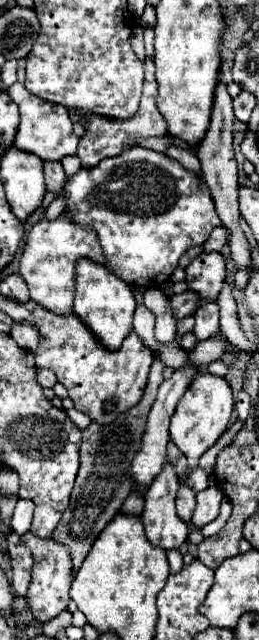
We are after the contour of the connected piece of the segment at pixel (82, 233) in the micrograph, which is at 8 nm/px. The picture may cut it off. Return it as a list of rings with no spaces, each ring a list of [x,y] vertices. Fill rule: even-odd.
[[[63,215],[55,221],[39,221],[33,225],[27,237],[27,245],[21,255],[21,275],[29,285],[33,301],[47,307],[53,313],[69,313],[73,309],[73,293],[75,293],[75,261],[79,257],[89,257],[105,265],[99,241],[95,231],[87,227],[79,227],[67,221]]]

